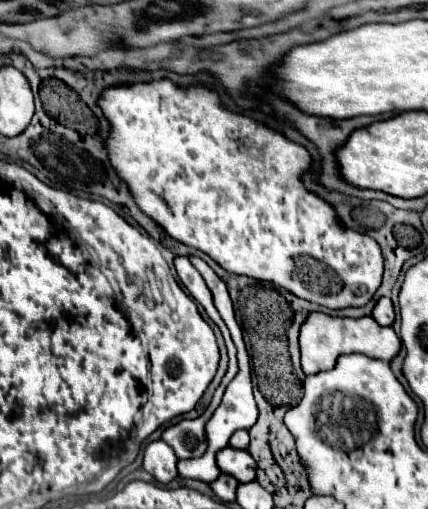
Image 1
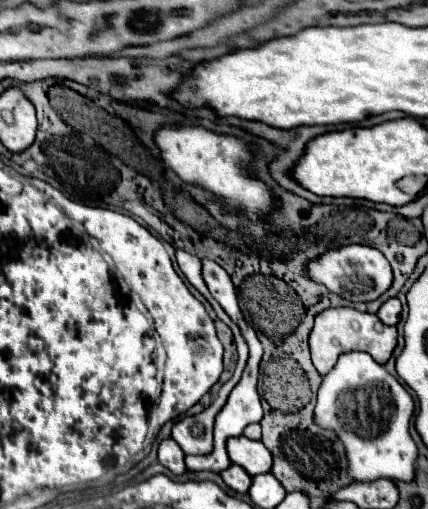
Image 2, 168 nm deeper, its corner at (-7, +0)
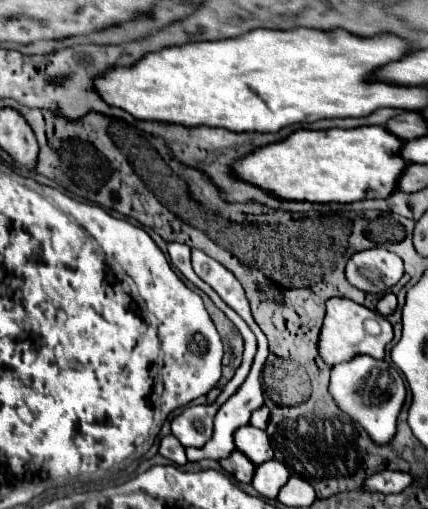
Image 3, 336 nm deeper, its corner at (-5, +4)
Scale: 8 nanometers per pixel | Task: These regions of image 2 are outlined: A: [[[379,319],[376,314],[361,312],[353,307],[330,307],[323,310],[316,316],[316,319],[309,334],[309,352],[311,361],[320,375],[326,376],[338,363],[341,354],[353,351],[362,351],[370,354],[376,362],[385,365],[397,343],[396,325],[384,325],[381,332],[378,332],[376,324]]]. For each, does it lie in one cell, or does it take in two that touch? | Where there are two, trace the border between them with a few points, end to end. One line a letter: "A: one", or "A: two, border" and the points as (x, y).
A: one

